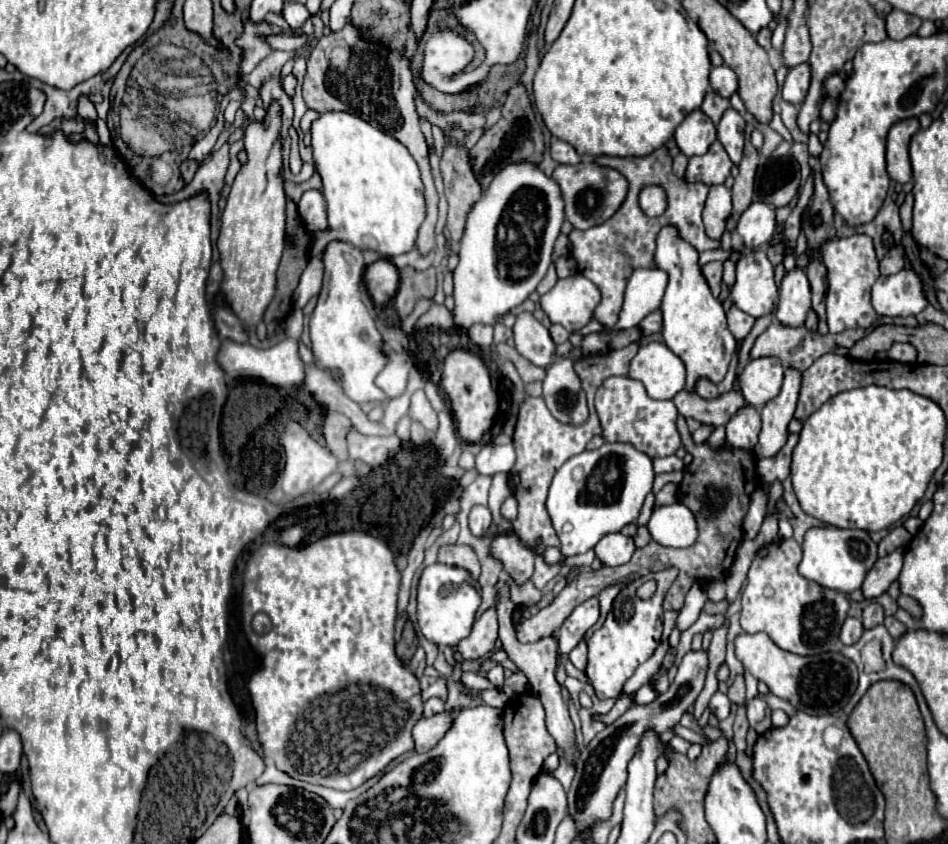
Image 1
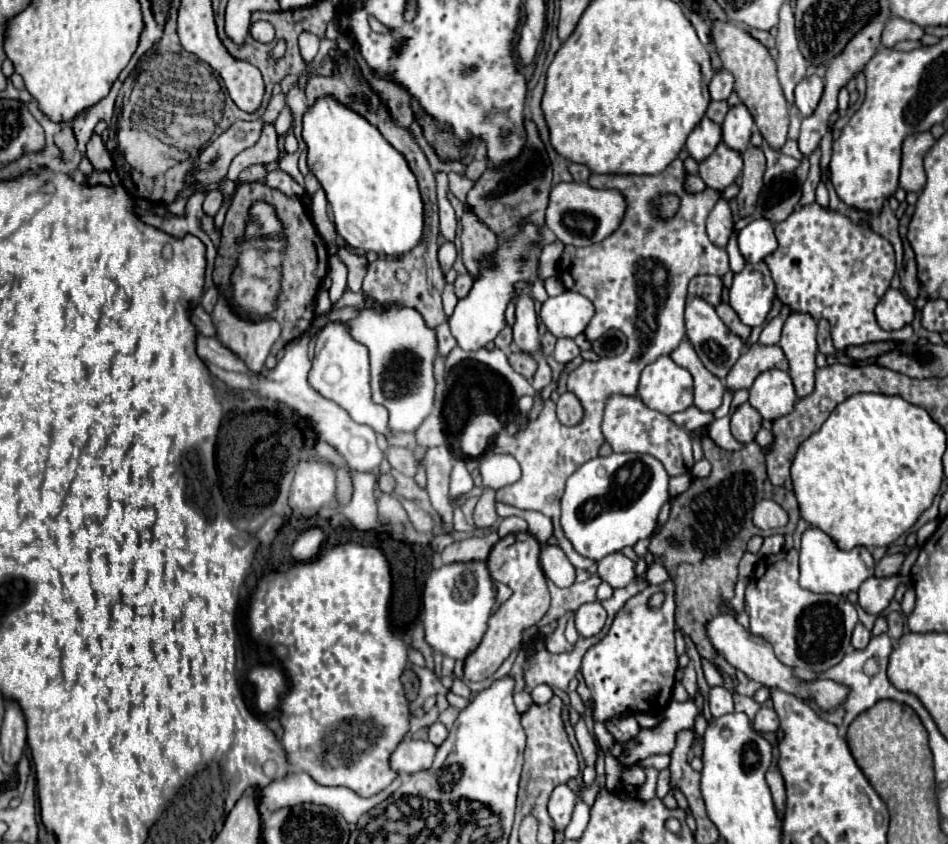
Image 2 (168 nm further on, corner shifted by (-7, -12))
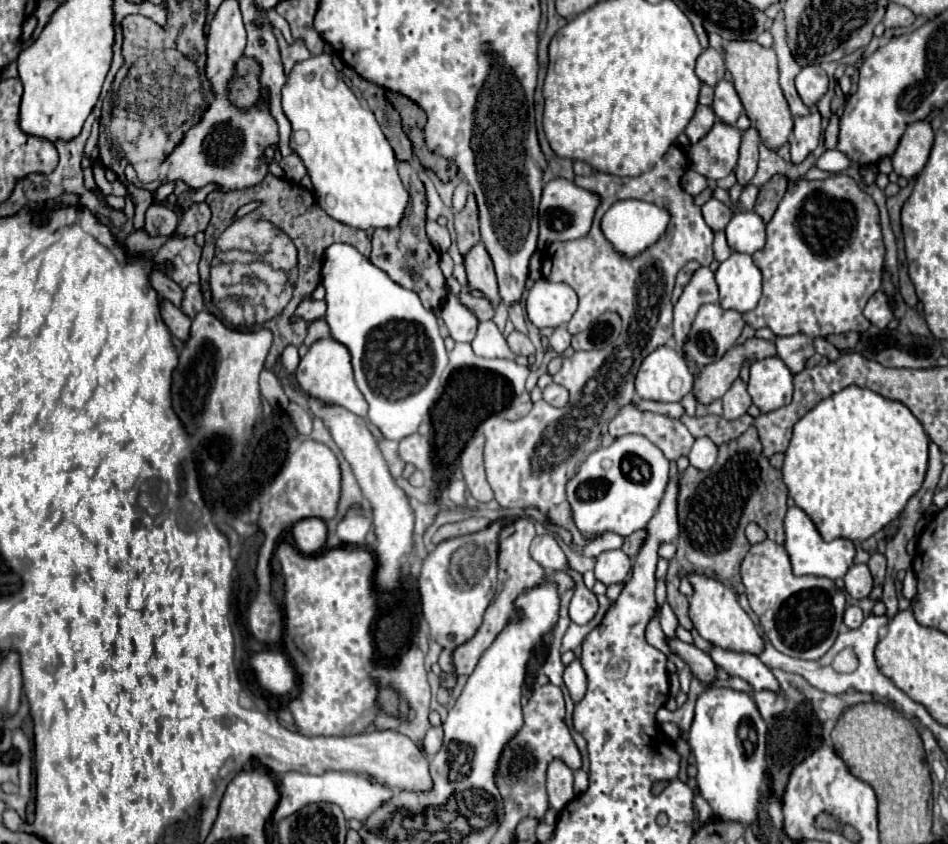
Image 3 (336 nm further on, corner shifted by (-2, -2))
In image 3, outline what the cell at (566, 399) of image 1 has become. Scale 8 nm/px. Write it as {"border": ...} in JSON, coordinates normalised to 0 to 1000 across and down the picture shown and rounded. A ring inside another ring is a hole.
{"border":[[[581,455],[573,462],[573,474],[579,476],[581,481],[588,481],[588,483],[594,483],[598,476],[600,476],[600,464],[590,457],[590,455]]]}

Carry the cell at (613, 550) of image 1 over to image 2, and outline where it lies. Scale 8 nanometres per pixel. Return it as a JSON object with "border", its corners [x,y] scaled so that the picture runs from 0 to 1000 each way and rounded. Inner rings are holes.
{"border":[[[648,654],[631,666],[631,682],[646,697],[658,697],[671,685],[669,673],[671,668],[665,661],[660,661],[654,654]]]}

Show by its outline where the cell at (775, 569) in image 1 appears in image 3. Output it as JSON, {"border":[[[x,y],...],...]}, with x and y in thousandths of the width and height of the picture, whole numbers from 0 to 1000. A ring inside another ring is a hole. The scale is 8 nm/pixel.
{"border":[[[805,640],[792,647],[782,666],[782,687],[790,718],[799,727],[811,761],[826,775],[847,782],[864,782],[883,758],[889,744],[891,704],[874,685],[836,682],[832,656],[824,645]]]}

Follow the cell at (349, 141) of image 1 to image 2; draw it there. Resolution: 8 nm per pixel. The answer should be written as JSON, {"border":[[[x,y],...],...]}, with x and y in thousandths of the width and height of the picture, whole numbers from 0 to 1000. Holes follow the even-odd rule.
{"border":[[[352,114],[335,116],[319,140],[325,199],[344,227],[357,277],[373,294],[403,303],[422,303],[445,282],[445,235],[428,187],[371,128]]]}

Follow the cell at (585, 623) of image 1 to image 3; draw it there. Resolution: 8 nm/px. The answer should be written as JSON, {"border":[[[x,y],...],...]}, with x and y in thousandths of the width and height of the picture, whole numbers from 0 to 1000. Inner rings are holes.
{"border":[[[609,692],[600,716],[600,730],[607,739],[619,739],[630,725],[630,706],[615,692]]]}

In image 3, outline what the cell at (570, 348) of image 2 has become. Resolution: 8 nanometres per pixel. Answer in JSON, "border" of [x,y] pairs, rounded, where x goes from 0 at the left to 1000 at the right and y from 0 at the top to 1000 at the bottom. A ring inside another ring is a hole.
{"border":[[[590,386],[583,391],[583,396],[579,398],[579,410],[588,417],[588,419],[594,419],[600,410],[602,410],[602,396],[598,393],[596,386]]]}

